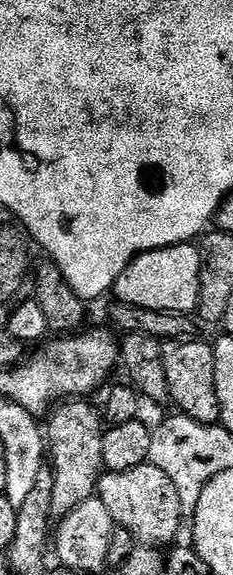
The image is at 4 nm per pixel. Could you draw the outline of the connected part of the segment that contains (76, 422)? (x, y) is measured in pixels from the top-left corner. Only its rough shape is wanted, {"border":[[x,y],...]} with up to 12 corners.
{"border":[[85,398],[49,412],[52,516],[95,498],[104,419]]}

